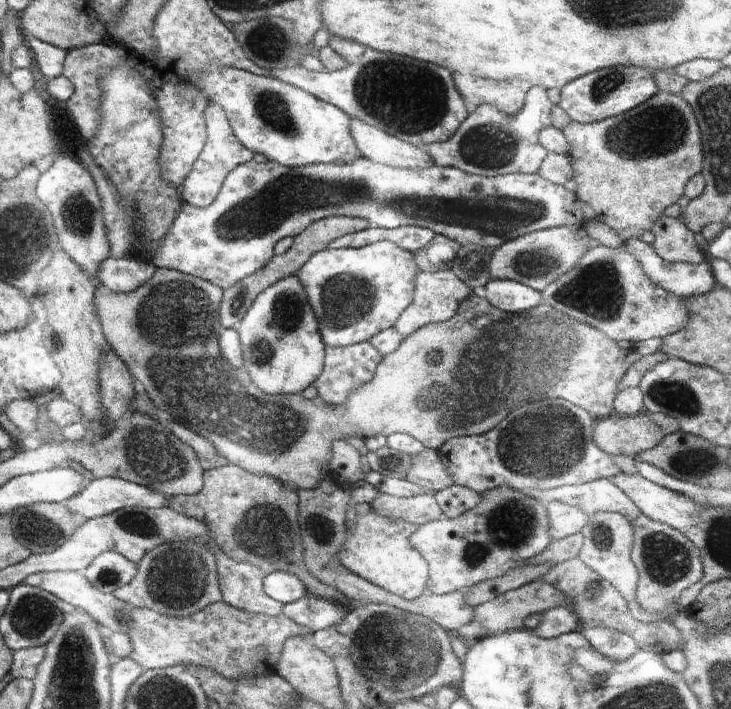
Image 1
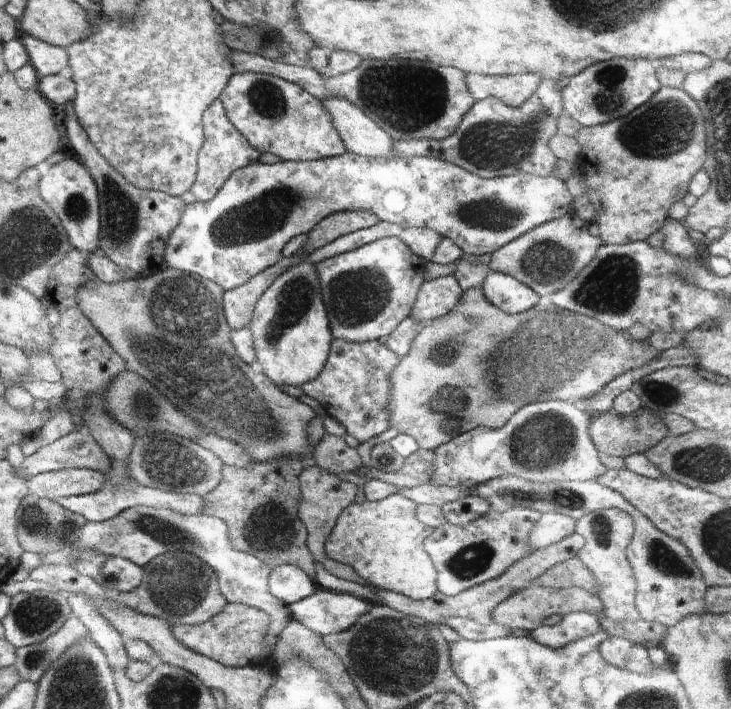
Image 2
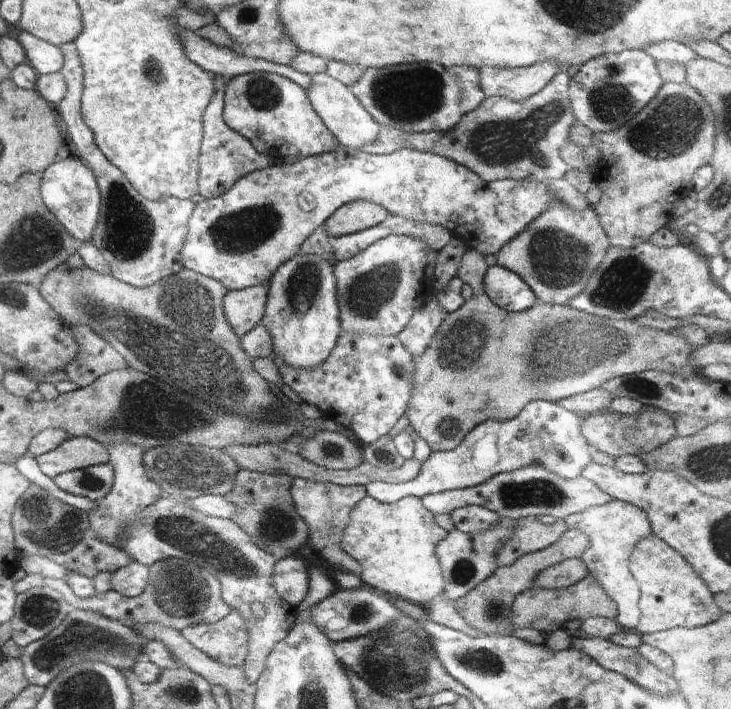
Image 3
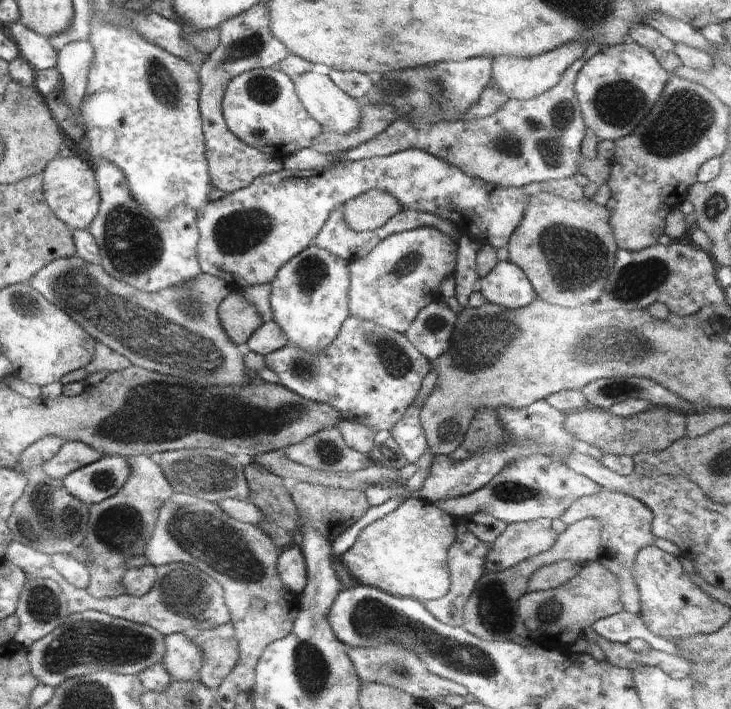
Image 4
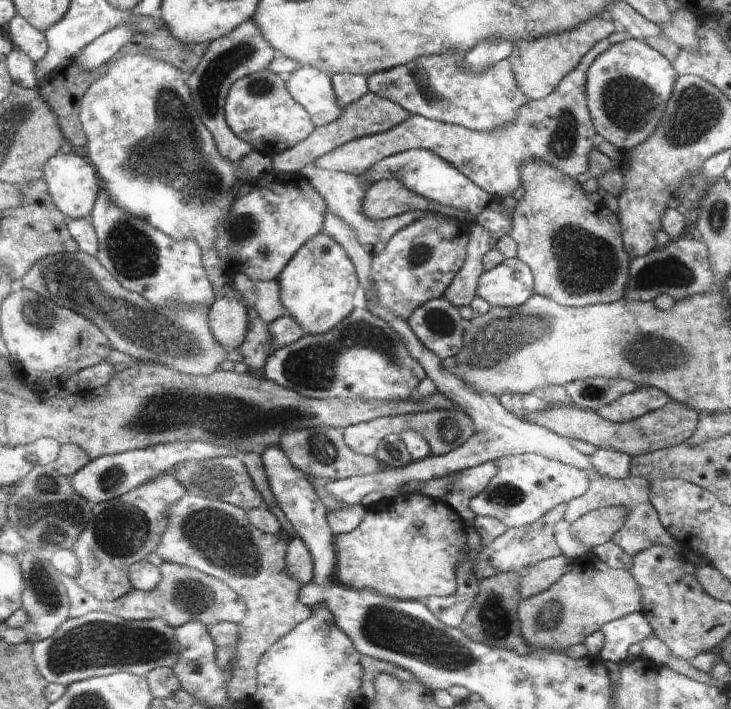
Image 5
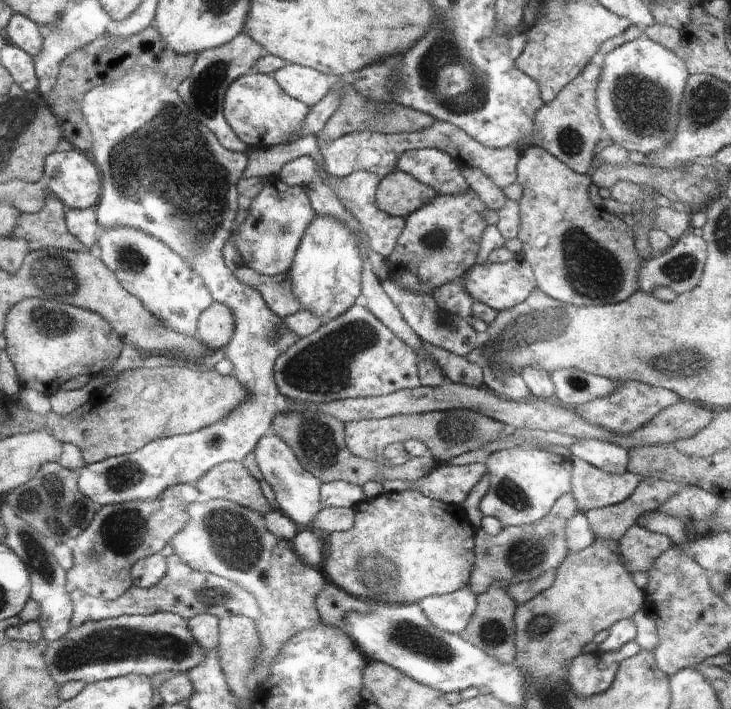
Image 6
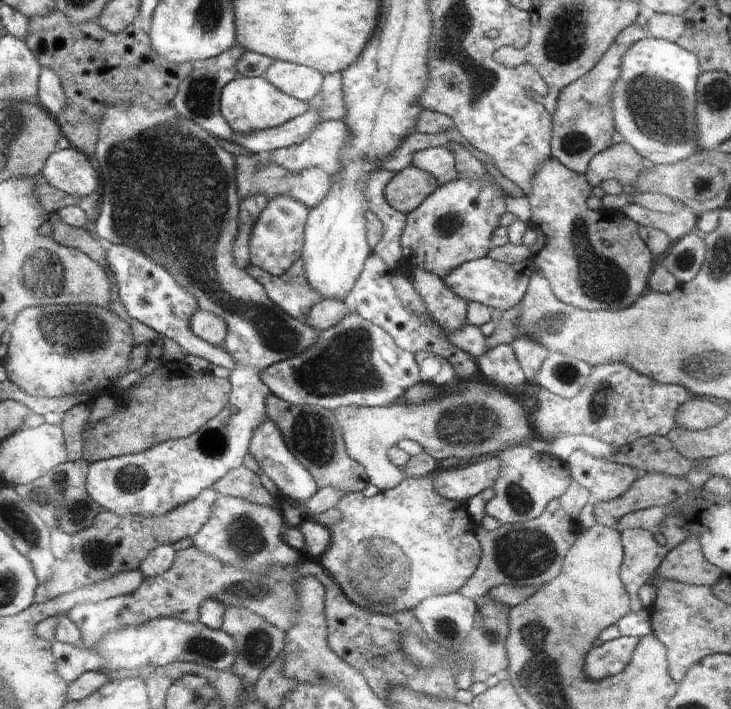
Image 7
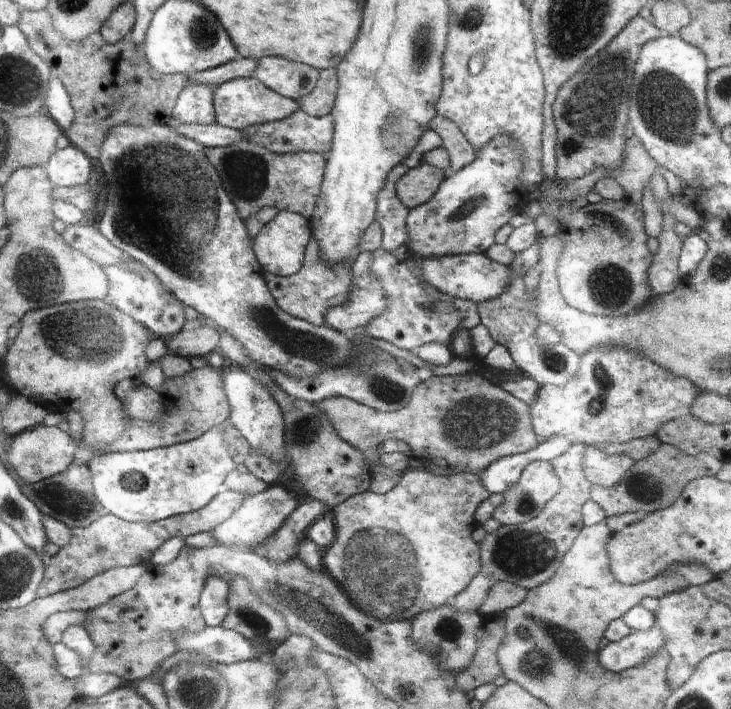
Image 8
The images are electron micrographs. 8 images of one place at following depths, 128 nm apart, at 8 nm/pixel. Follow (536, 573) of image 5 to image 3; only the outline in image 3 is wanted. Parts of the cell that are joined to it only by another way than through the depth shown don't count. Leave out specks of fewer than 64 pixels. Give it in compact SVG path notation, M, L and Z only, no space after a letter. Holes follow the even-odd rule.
M567 559L544 570L535 582L542 589L564 589L581 582L589 575L581 559Z

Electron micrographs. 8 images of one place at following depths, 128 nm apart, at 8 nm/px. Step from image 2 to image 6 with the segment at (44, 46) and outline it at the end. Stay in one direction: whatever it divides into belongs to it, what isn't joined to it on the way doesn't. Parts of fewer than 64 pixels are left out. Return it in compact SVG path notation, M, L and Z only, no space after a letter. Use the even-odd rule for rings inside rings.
M13 13L6 27L6 40L25 50L33 58L43 50L42 29L31 18Z

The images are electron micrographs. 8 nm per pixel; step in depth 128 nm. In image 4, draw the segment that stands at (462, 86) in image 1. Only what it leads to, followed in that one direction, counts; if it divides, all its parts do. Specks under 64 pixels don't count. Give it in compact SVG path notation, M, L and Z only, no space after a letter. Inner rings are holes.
M572 44L532 58L496 58L492 60L492 84L498 88L498 92L506 94L510 99L528 100L540 96L542 92L556 86L556 82L560 82L564 70L584 54L584 48L586 46Z

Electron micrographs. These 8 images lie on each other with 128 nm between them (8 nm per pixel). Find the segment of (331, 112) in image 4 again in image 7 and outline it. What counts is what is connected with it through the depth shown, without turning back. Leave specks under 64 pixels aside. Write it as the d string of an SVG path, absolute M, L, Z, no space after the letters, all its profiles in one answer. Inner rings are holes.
M276 62L264 74L266 80L288 96L310 103L322 86L322 74L290 62Z

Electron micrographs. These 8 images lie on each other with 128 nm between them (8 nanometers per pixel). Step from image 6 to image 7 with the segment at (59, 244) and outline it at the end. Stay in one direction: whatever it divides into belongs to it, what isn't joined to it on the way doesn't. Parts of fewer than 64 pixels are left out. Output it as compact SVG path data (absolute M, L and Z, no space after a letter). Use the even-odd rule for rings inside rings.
M51 212L48 222L52 224L52 238L56 242L72 249L84 250L84 254L92 254L92 260L104 266L106 264L107 244L94 240L86 230L76 230L73 226L64 224L58 218L57 212Z

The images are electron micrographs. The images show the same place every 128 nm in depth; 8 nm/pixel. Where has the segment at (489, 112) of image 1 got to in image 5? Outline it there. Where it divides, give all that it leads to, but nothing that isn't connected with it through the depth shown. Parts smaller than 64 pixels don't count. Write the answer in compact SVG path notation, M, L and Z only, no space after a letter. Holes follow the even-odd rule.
M598 42L592 46L592 50L588 50L578 66L560 80L552 94L538 101L530 99L518 110L516 119L505 126L492 131L474 131L461 125L410 114L401 124L384 133L352 140L332 150L332 153L316 158L313 166L328 171L364 175L374 163L385 157L409 149L423 149L448 162L481 190L503 200L512 197L521 186L520 168L527 159L539 159L576 180L577 176L588 170L588 156L595 148L592 138L597 134L590 124L584 102L584 72L606 48L608 42Z

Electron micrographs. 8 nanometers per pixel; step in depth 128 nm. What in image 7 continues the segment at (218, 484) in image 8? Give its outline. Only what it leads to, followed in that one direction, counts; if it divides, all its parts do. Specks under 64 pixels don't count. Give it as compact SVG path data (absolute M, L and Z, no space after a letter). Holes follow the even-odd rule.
M170 100L169 103L164 103L162 105L166 107L166 110L157 110L154 109L148 110L144 108L142 104L134 104L134 106L124 106L123 103L110 103L106 106L104 116L100 120L100 132L98 132L98 142L96 142L96 150L93 150L92 156L94 157L94 162L98 162L98 170L100 170L100 180L102 180L102 204L100 204L100 214L94 222L94 230L96 234L104 240L112 240L112 242L120 242L120 244L127 244L136 248L140 246L140 250L144 250L144 254L152 254L154 258L158 258L158 262L162 262L162 266L172 274L172 278L184 288L188 290L196 300L198 300L198 308L204 310L204 312L212 312L216 316L220 316L224 322L226 322L226 336L223 342L223 350L227 351L234 360L236 360L236 366L228 376L228 380L231 384L231 391L228 404L224 406L222 412L218 416L214 416L212 420L208 420L202 428L196 430L188 437L179 438L176 440L165 440L160 442L160 444L154 444L152 448L148 448L146 452L129 454L117 456L116 458L100 459L100 462L94 462L92 464L92 474L88 474L88 494L92 494L92 500L96 504L100 504L102 509L112 510L116 514L164 514L172 508L176 508L178 504L186 504L190 500L194 500L202 490L211 489L214 486L214 482L218 482L220 478L224 478L230 470L234 470L243 466L244 456L249 453L250 438L252 438L252 430L256 430L264 418L266 418L266 396L271 394L268 390L268 386L262 382L260 378L260 372L264 368L268 368L270 365L276 364L281 360L286 360L290 356L296 356L300 354L302 350L306 350L314 340L316 336L320 334L320 331L306 326L303 321L296 318L292 318L284 312L279 306L274 306L274 302L268 298L264 286L258 280L254 280L248 272L247 268L242 268L237 265L237 261L234 258L233 249L236 238L238 236L238 207L240 206L241 200L238 198L238 189L236 188L236 158L232 153L229 153L227 150L224 150L224 147L219 143L220 140L215 136L208 134L206 130L198 128L195 123L186 118L182 118L178 112L176 112L176 107L173 105Z

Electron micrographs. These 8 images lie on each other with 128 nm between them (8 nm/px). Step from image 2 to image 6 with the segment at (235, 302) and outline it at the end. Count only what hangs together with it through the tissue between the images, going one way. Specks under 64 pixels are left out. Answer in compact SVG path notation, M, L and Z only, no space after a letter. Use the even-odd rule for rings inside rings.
M214 301L200 314L198 324L194 327L194 335L204 340L204 344L212 348L212 351L224 348L230 342L232 332L234 332L232 312L224 304Z

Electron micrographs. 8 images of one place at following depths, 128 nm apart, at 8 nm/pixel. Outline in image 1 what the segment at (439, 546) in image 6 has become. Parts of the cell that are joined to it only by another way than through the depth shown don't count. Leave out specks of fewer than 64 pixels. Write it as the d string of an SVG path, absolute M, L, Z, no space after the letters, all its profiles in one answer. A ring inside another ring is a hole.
M371 510L357 517L356 534L350 534L346 546L340 552L340 563L358 577L400 596L400 598L418 598L428 580L427 563L409 544L409 537L417 526L403 522L402 519L383 518Z

